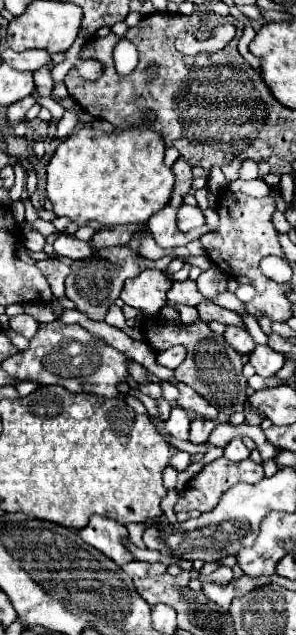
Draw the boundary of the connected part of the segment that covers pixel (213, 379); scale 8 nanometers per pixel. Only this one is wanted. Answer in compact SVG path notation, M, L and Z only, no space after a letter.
M146 319L144 335L146 335L146 343L154 351L166 351L174 345L184 345L188 349L184 363L174 369L176 381L190 385L196 393L200 393L218 411L226 409L228 415L244 411L248 383L246 383L246 377L242 375L240 355L224 341L222 335L212 333L208 329L206 321L184 325L184 323L168 323L164 319Z

